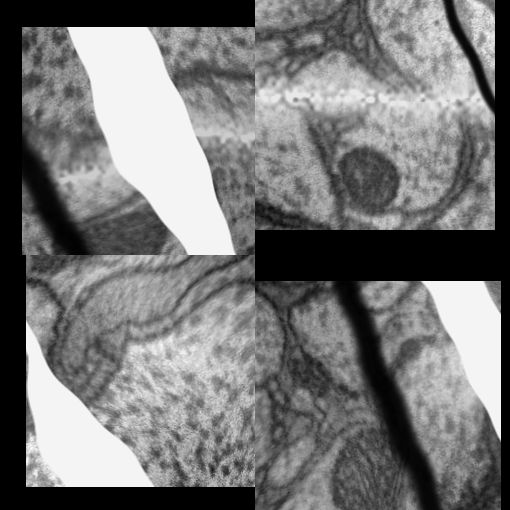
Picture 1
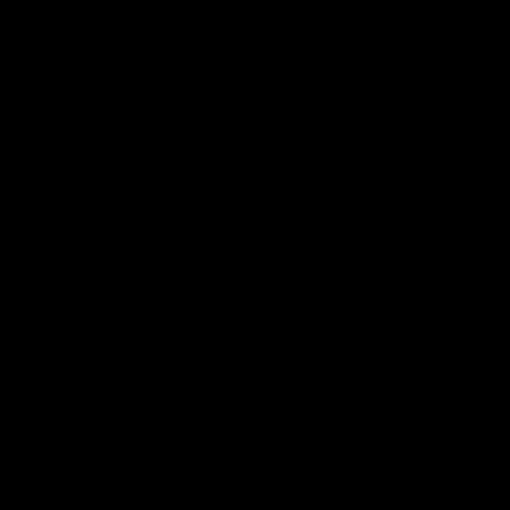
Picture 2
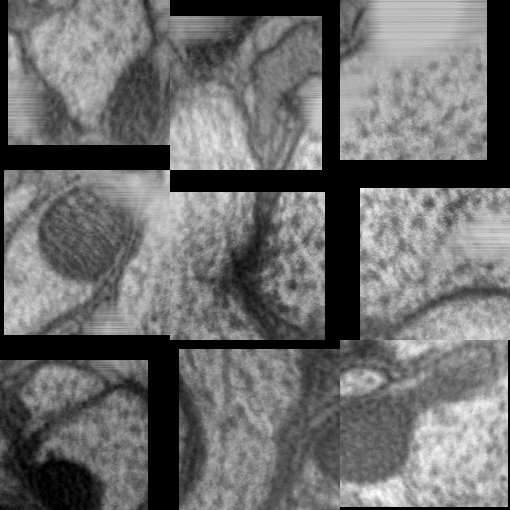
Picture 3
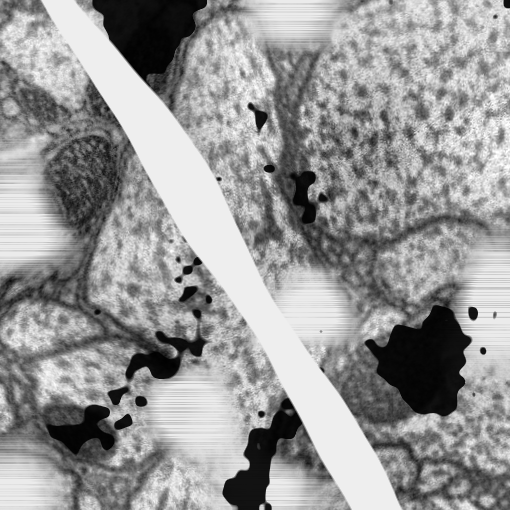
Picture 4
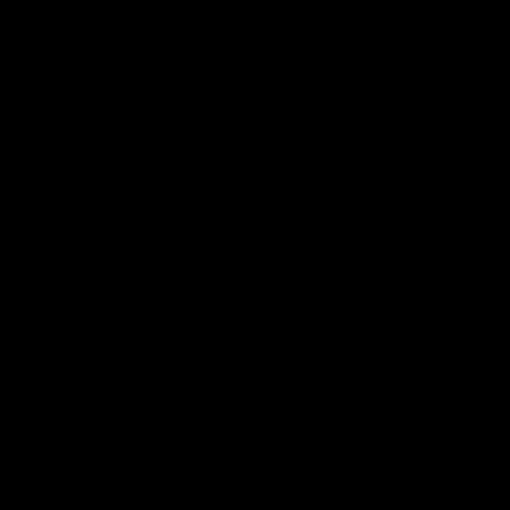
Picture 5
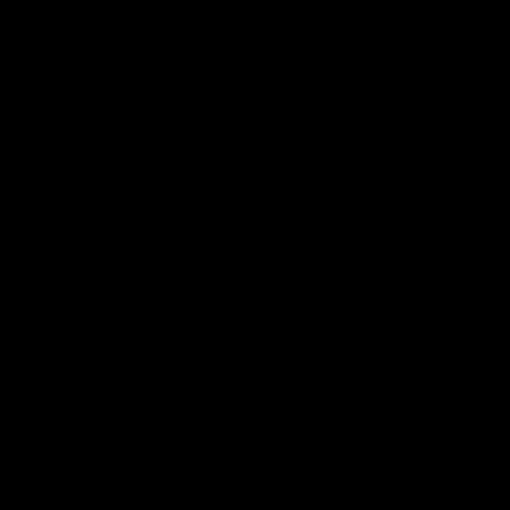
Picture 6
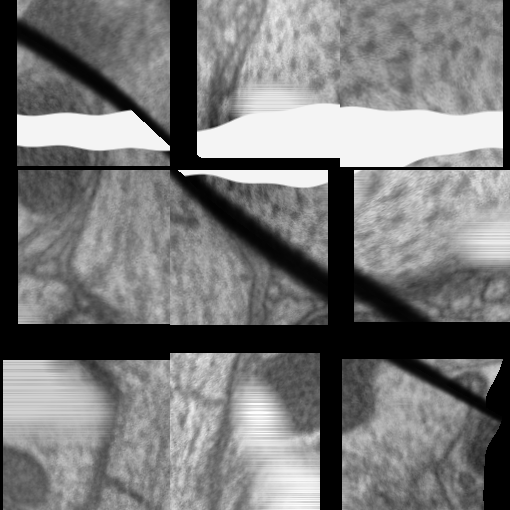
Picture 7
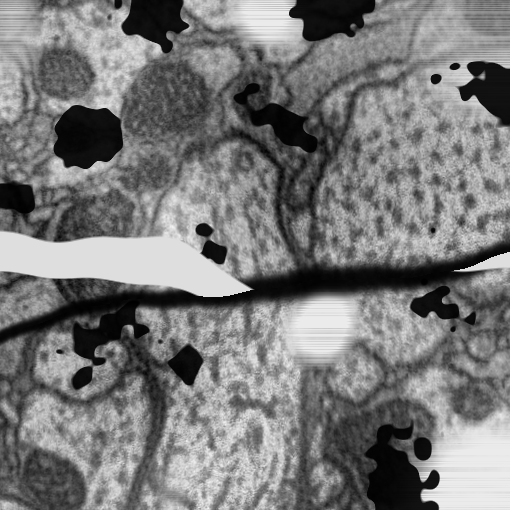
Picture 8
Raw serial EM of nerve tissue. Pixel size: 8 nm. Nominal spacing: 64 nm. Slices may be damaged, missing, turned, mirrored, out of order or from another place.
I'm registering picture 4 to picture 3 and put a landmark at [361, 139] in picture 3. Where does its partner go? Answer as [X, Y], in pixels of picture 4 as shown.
[397, 80]

